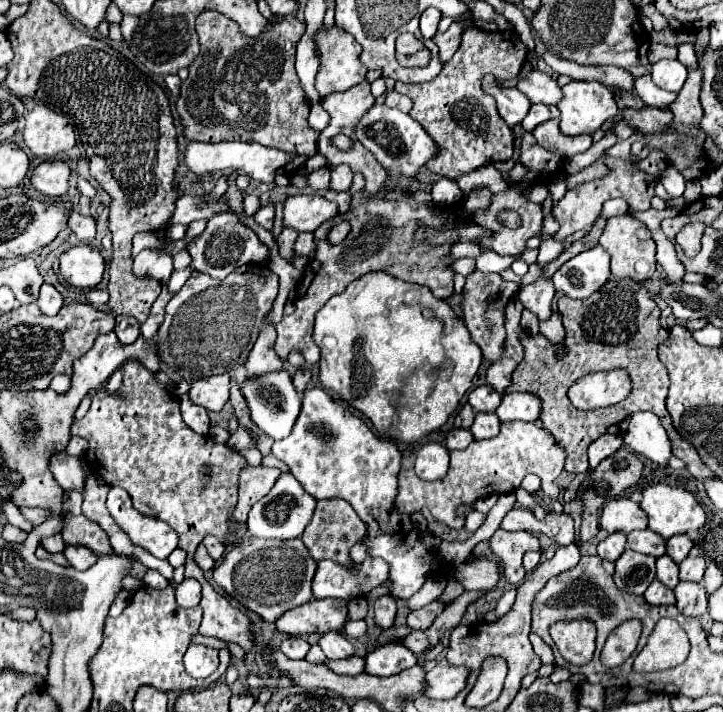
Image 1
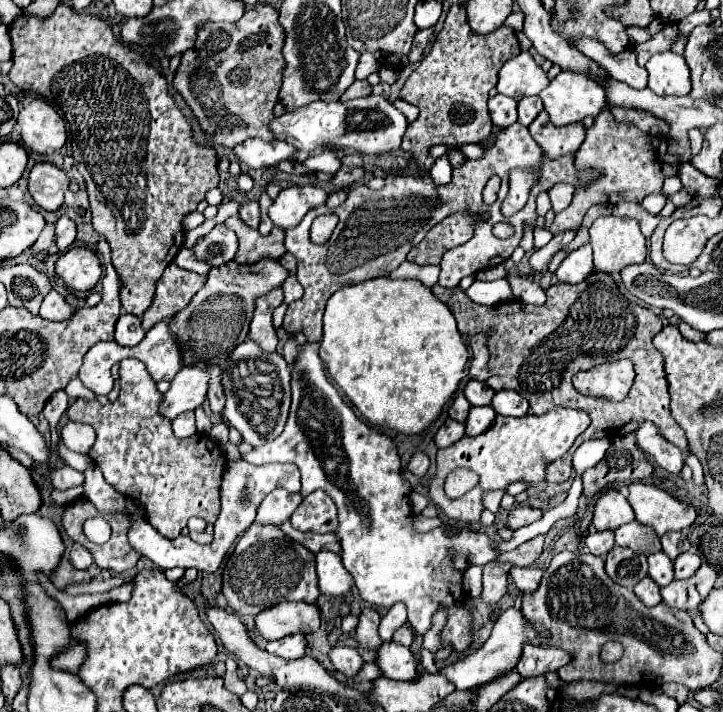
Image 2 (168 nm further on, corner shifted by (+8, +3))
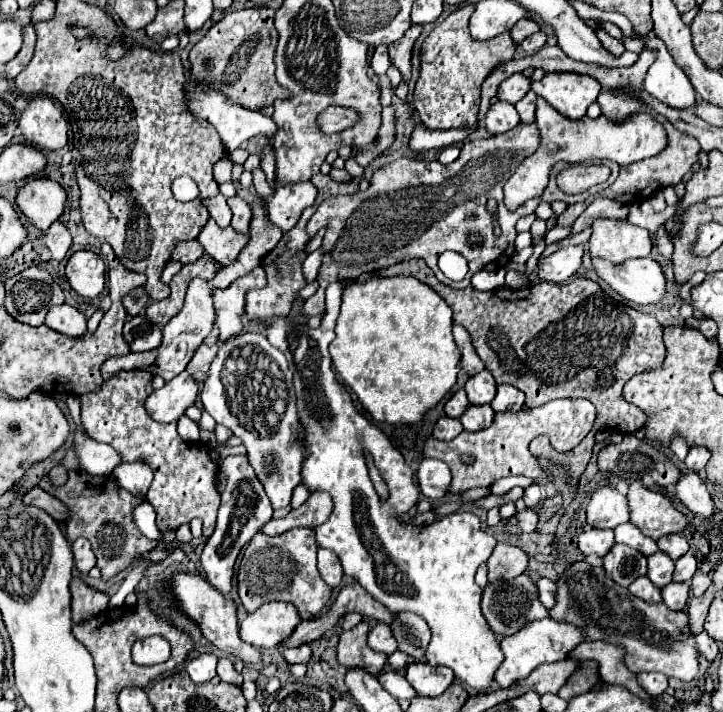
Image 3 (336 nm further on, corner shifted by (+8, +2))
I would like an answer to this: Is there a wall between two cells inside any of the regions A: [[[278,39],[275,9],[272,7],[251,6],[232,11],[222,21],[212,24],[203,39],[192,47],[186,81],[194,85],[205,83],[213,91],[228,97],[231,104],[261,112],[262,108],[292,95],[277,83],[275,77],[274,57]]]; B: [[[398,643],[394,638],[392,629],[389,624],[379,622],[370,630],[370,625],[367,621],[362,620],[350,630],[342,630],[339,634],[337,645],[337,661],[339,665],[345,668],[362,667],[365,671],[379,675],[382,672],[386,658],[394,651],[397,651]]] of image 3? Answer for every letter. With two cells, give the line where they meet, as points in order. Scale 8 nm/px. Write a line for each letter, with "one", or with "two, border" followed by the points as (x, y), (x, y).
A: one
B: two, border (371, 630), (366, 639), (368, 645), (374, 650), (384, 652), (387, 655)

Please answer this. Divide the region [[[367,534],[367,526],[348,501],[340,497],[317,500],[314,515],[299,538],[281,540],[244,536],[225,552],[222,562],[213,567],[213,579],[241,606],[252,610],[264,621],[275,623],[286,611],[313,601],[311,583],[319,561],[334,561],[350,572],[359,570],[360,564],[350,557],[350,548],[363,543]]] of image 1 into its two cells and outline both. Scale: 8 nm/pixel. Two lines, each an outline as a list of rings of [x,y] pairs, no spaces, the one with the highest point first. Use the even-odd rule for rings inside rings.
[[[340,497],[317,500],[314,515],[308,523],[304,533],[299,537],[317,564],[319,561],[329,560],[348,568],[350,572],[356,572],[360,564],[355,563],[350,557],[350,548],[357,543],[363,543],[364,536],[367,536],[367,526],[359,519],[358,514],[348,501]]]
[[[244,536],[237,540],[232,549],[225,552],[222,562],[213,567],[214,581],[219,587],[246,609],[255,612],[264,621],[275,623],[286,611],[313,601],[311,583],[317,568],[308,549],[301,539],[259,539],[254,536]]]

